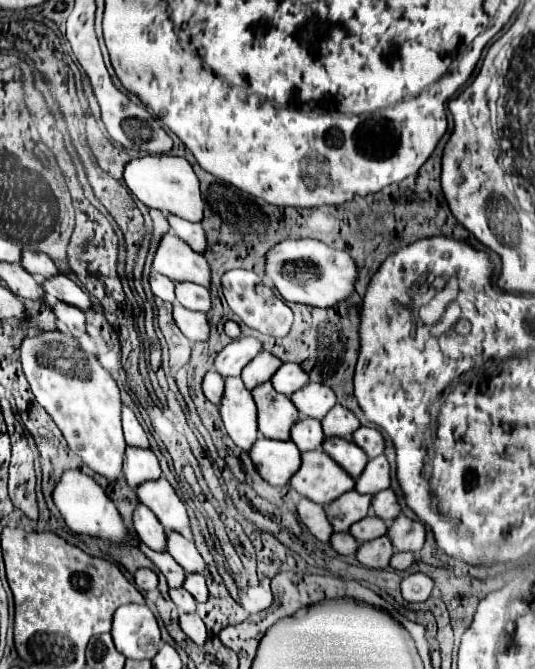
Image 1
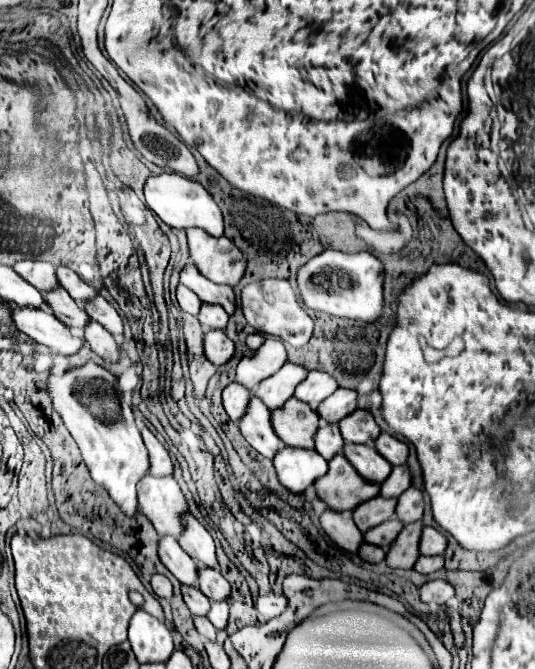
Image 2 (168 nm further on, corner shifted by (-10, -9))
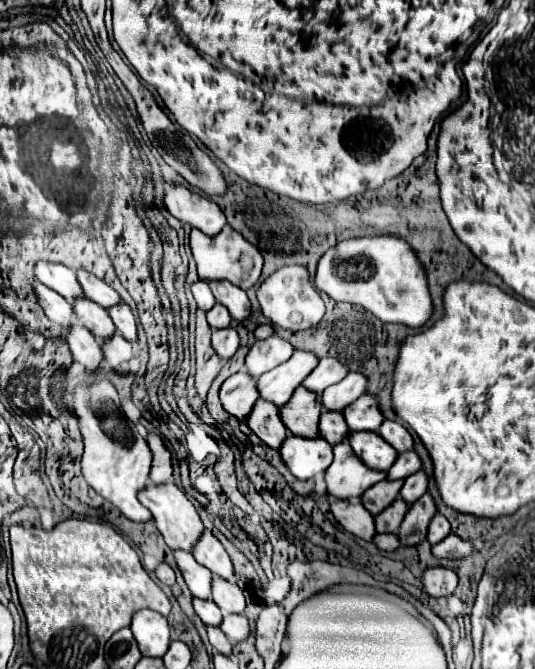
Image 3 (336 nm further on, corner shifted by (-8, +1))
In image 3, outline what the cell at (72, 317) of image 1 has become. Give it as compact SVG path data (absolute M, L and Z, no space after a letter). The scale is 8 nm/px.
M113 336L111 340L107 340L103 344L103 356L105 356L105 364L119 372L119 374L129 374L129 360L131 360L131 344L121 338L121 336Z

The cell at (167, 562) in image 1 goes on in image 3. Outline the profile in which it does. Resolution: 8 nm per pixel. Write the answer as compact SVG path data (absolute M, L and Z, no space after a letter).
M193 598L193 608L197 612L197 616L203 620L205 626L215 626L219 628L221 626L221 610L217 608L217 604L213 600L199 600L199 598Z

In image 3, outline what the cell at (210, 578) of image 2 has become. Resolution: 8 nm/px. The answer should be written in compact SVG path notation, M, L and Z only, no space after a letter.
M215 576L211 598L225 614L243 614L245 612L245 596L243 596L241 588L233 582L227 582L227 580Z

